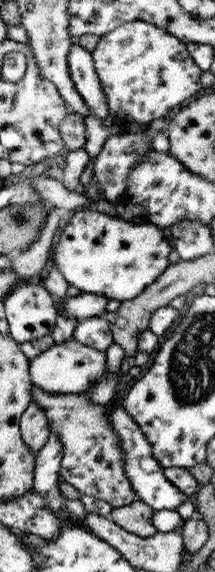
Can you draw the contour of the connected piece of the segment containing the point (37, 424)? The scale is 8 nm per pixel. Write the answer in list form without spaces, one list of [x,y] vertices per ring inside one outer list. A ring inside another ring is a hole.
[[[30,403],[21,414],[18,429],[23,444],[25,444],[32,453],[41,450],[50,433],[48,421],[44,416],[43,409],[32,403]]]

